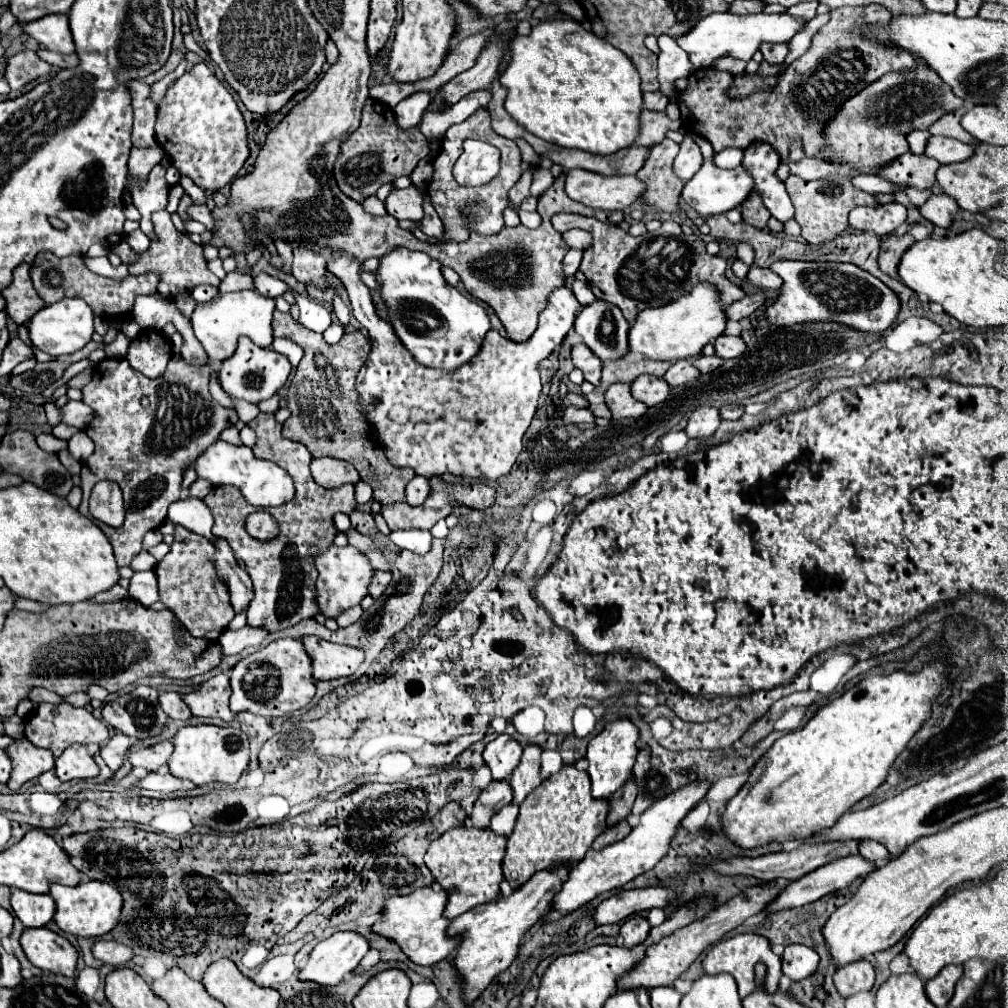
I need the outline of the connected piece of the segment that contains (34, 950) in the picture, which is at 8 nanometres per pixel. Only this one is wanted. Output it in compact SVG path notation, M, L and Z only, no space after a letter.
M46 927L24 929L20 937L20 945L32 965L74 977L78 953L66 937Z

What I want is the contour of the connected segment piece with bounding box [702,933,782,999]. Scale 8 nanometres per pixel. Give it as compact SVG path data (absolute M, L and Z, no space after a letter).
M740 933L740 935L734 935L730 939L724 939L724 941L718 941L716 945L710 947L710 951L706 953L704 961L702 961L702 967L708 975L718 975L718 973L730 973L736 983L738 983L738 989L740 989L740 997L744 999L746 995L750 995L754 991L754 965L762 961L766 967L768 967L768 979L774 981L774 985L780 983L780 977L782 977L782 971L780 971L780 957L774 955L774 951L770 949L770 941L764 939L762 935L756 935L756 933Z

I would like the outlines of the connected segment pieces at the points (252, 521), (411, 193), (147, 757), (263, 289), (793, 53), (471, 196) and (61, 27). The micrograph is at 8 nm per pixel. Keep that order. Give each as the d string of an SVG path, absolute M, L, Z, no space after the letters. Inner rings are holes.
M256 511L256 513L248 515L246 529L252 537L262 539L262 541L266 541L266 539L270 539L278 533L278 525L276 525L274 517L268 511Z
M412 185L408 189L394 189L388 199L386 199L386 211L388 215L396 217L396 219L412 219L412 221L420 221L422 219L422 189Z
M160 741L150 747L134 747L128 753L128 761L134 767L144 767L148 771L158 771L160 767L166 765L168 757L172 753L172 743L170 741Z
M258 273L254 277L254 287L258 293L266 297L278 297L286 291L286 283L280 281L278 277L270 277L268 273Z
M830 13L824 15L817 15L811 19L807 26L797 33L788 43L789 53L785 58L783 66L790 65L793 61L802 56L810 47L813 35L830 20Z
M478 109L476 113L472 113L466 121L452 125L440 145L440 153L434 159L434 175L428 183L428 197L430 197L442 223L446 229L444 241L452 239L452 241L466 241L468 239L468 227L474 227L478 233L482 235L494 235L504 227L502 221L502 211L508 205L508 191L514 187L514 183L520 179L522 175L522 157L520 157L520 149L516 147L516 143L512 139L506 139L498 133L494 133L492 125L490 125L490 113L486 109ZM464 139L480 139L480 141L492 141L494 147L500 147L502 153L502 167L500 173L486 185L480 187L462 187L454 181L452 177L452 167L456 163L456 159L462 153L462 143Z
M46 15L38 21L26 23L22 29L50 51L58 51L64 55L76 53L66 15Z

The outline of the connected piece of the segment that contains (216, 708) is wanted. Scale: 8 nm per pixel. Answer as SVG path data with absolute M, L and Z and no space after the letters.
M222 673L222 675L216 675L208 681L204 681L194 691L182 695L182 699L190 707L192 715L220 717L224 721L234 719L232 711L228 709L228 699L230 699L228 673Z

